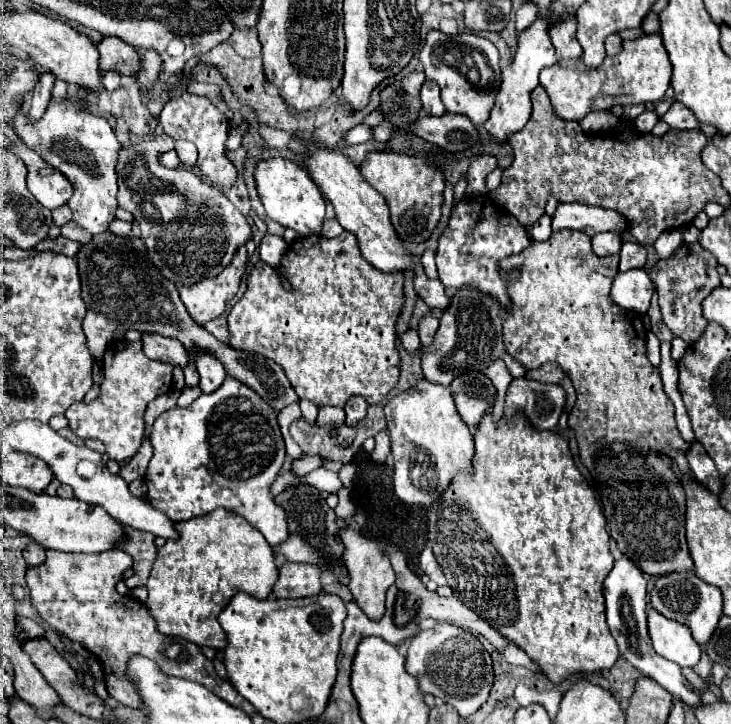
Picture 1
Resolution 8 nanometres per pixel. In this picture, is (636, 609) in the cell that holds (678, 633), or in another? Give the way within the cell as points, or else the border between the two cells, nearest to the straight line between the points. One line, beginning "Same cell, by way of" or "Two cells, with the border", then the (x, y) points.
Two cells, with the border (649, 605), (647, 605), (647, 629), (649, 641), (652, 641), (653, 649), (656, 651), (656, 654), (675, 662), (681, 667)

